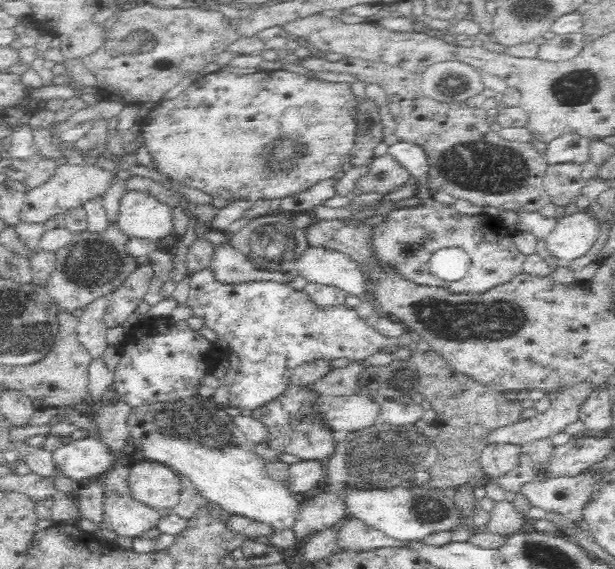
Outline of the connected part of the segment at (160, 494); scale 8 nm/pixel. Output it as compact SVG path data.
M144 458L130 464L127 488L133 501L148 508L166 511L180 499L179 479L173 469Z

